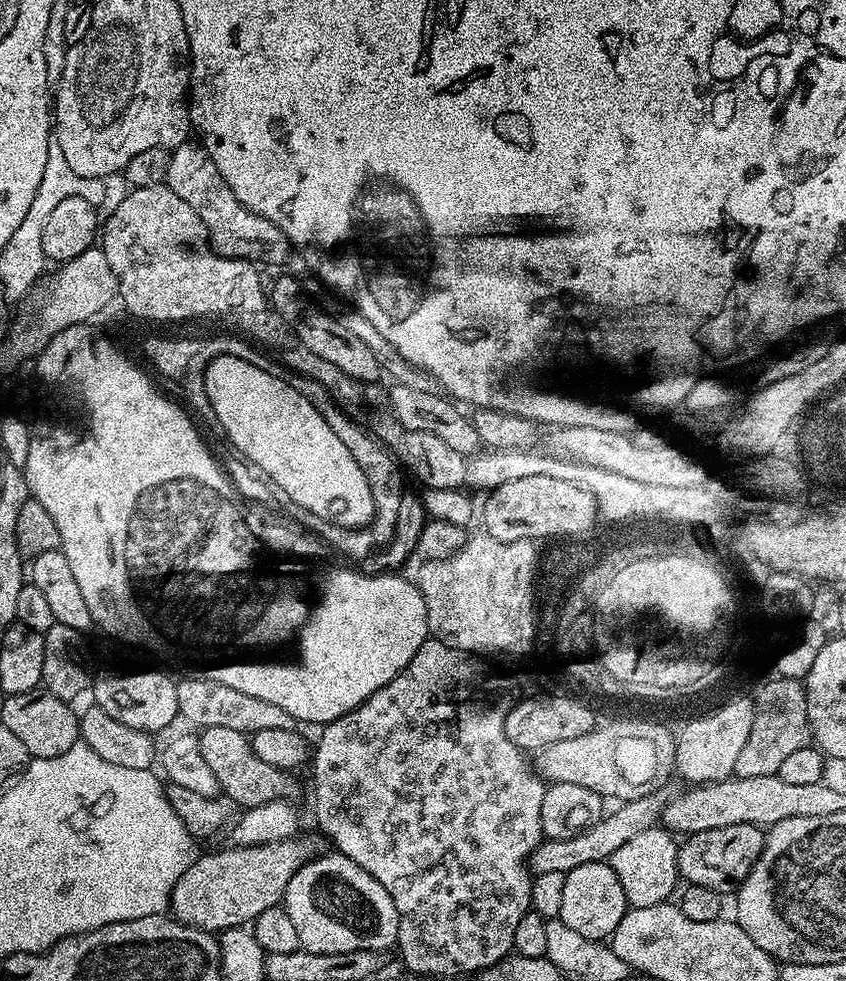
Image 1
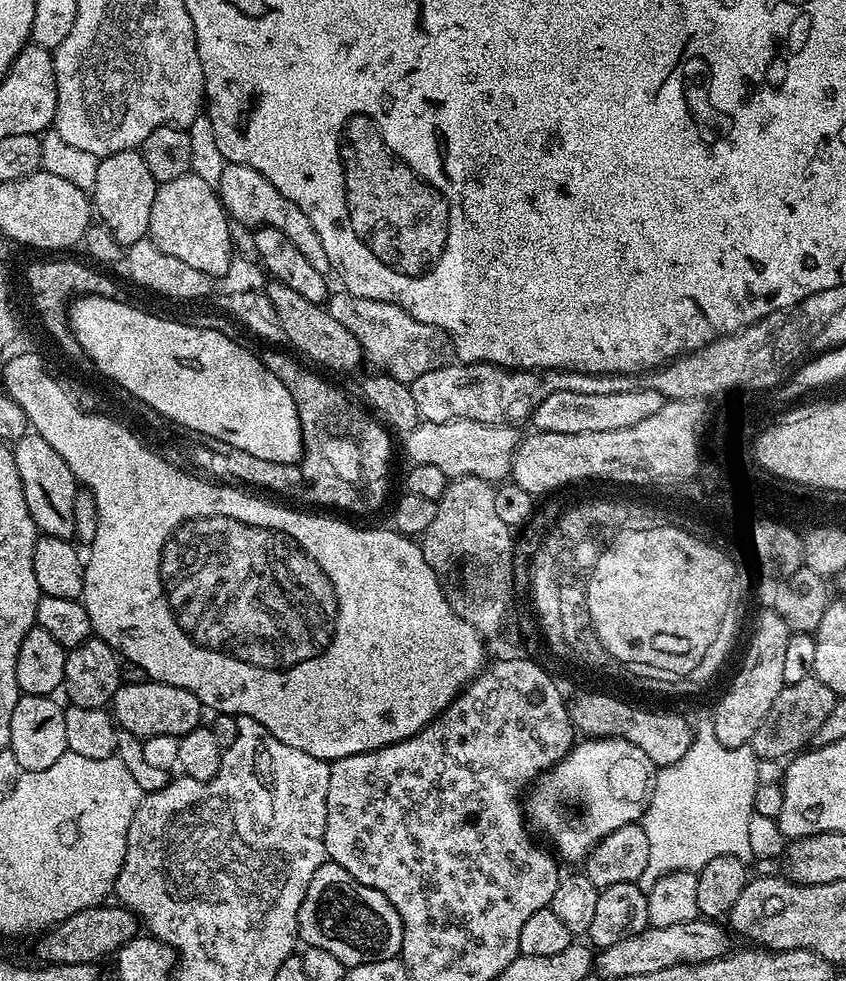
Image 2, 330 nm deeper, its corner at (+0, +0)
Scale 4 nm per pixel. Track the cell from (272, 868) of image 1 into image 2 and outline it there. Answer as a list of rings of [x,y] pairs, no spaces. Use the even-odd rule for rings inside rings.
[[[105,902],[87,908],[61,924],[55,924],[39,937],[36,944],[37,961],[44,964],[90,964],[100,962],[103,956],[111,957],[126,942],[141,931],[142,925],[136,913],[116,902]]]

